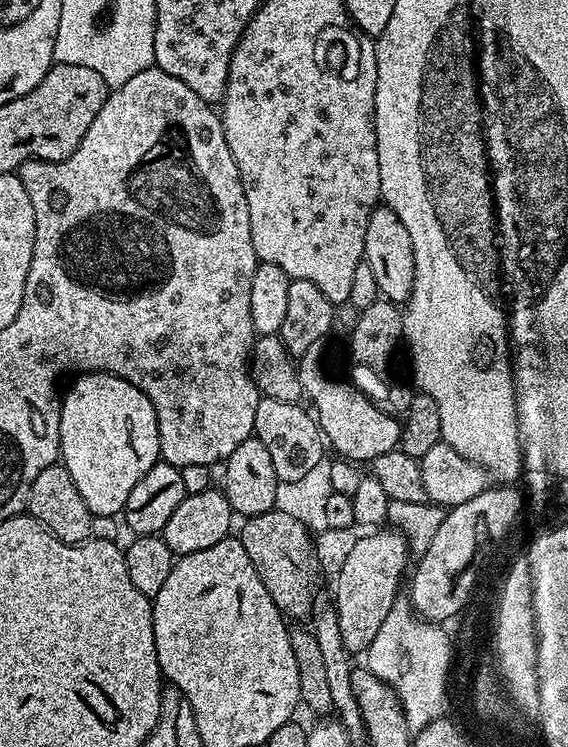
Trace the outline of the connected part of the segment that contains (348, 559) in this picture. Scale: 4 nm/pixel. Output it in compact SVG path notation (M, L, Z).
M380 526L369 532L372 532L369 536L353 542L352 549L345 554L344 561L340 564L340 573L336 576L334 603L338 614L338 626L342 630L344 649L350 654L367 653L370 642L374 642L374 637L378 635L378 626L386 622L386 614L401 595L400 579L404 576L404 567L408 564L408 556L410 557L410 549L404 533L395 527Z

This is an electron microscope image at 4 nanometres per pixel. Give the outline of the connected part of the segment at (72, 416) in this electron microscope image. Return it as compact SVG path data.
M86 372L69 384L60 401L60 460L93 517L119 517L130 490L160 460L154 406L138 386L109 372Z

